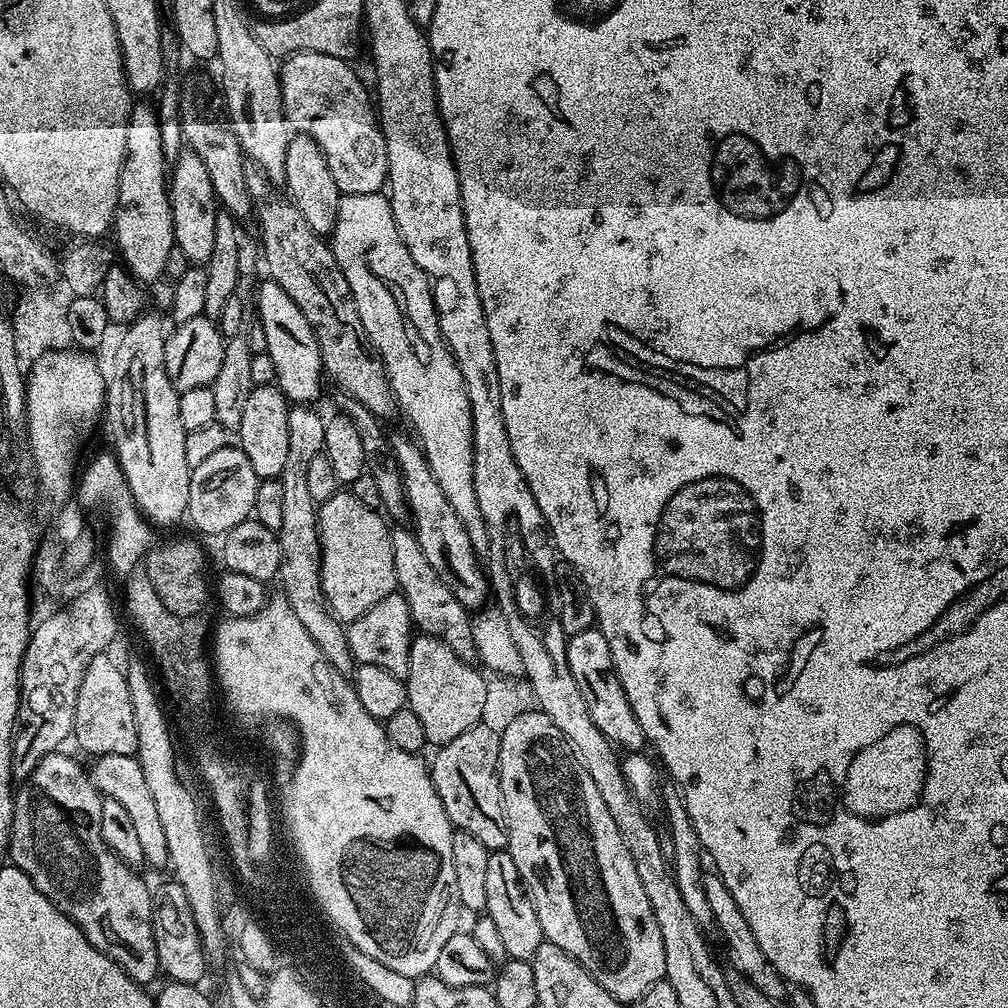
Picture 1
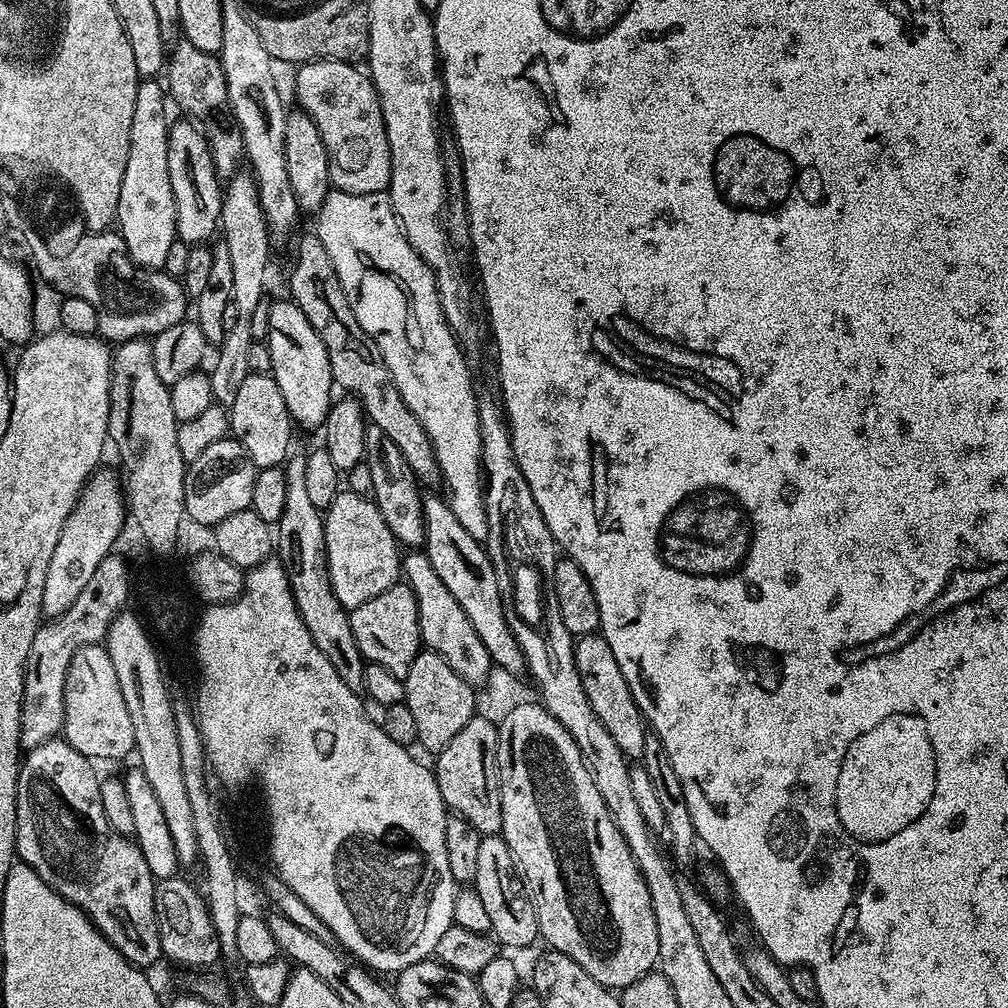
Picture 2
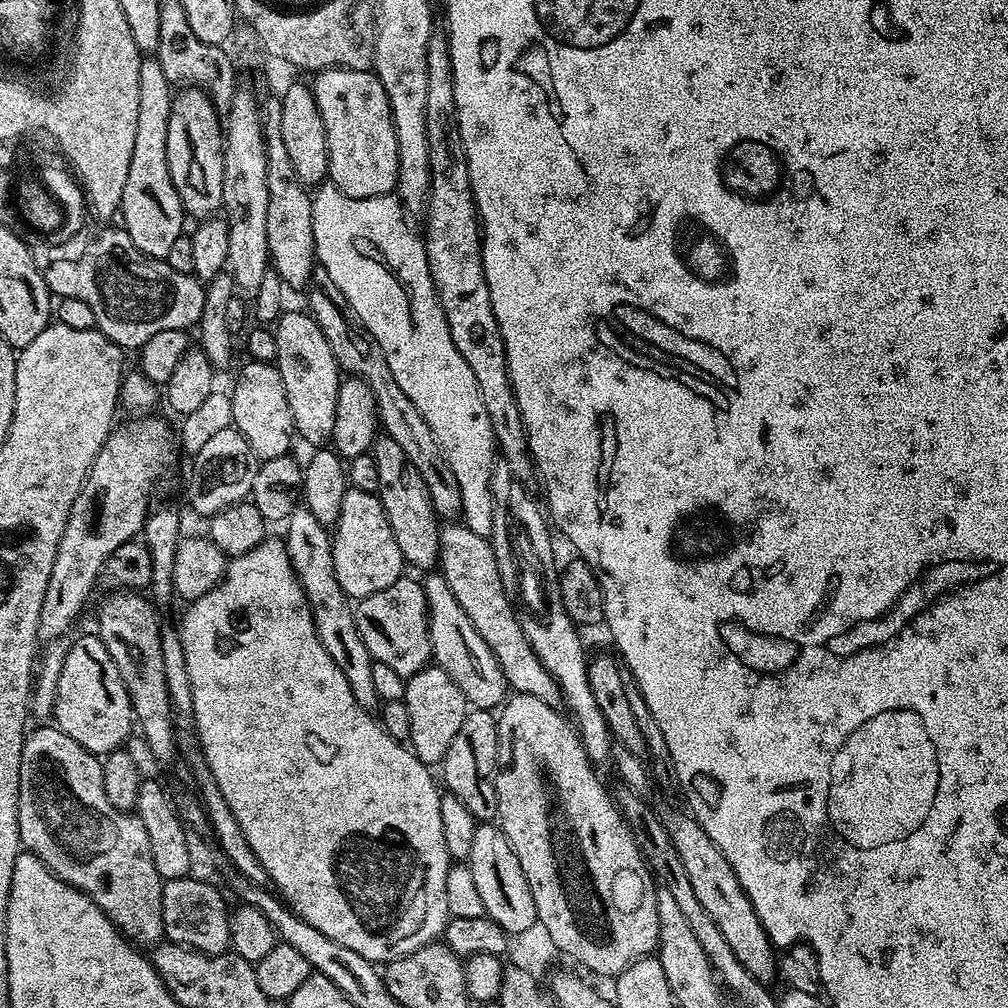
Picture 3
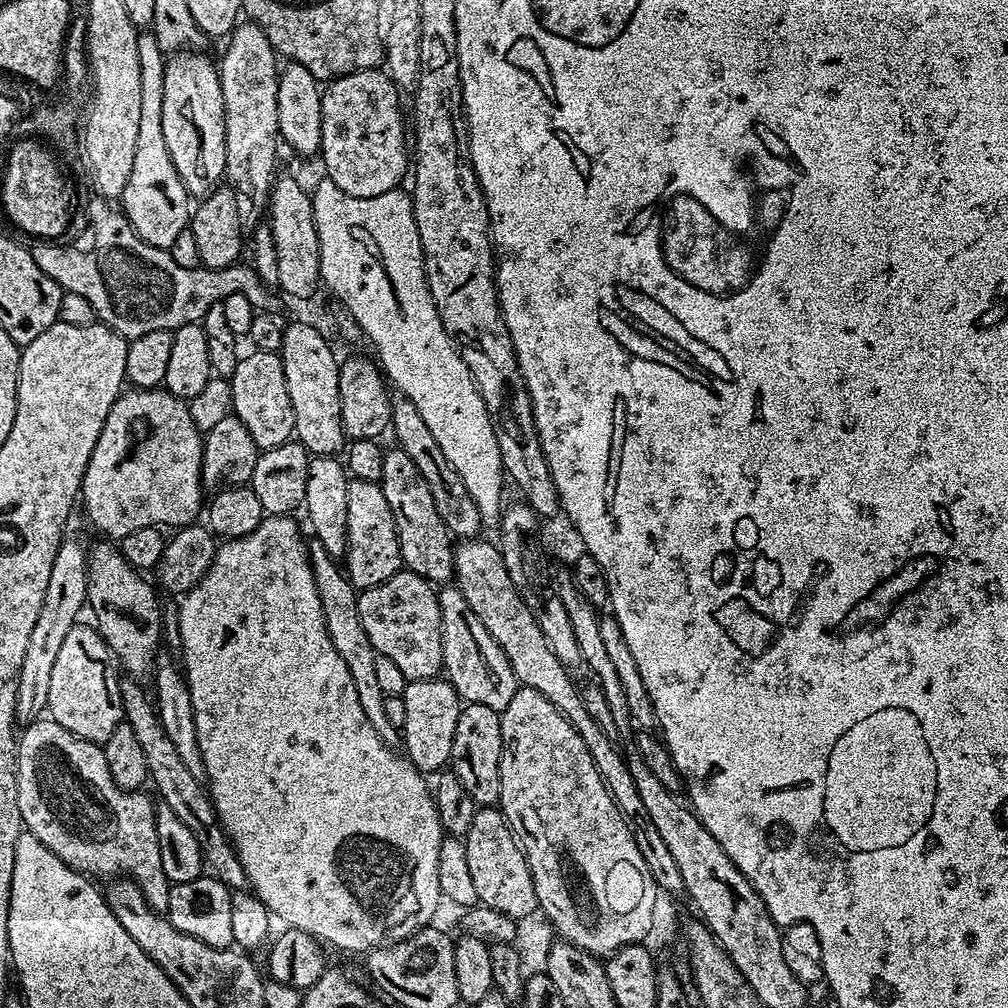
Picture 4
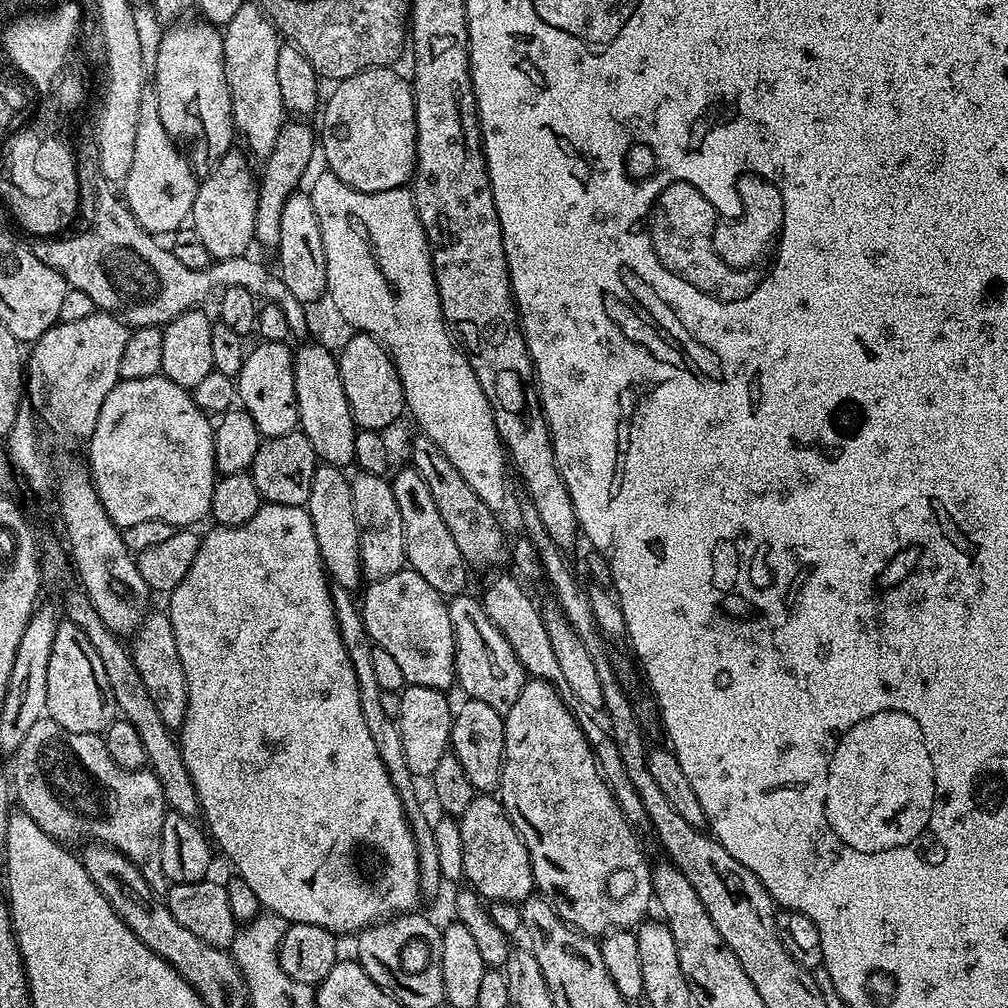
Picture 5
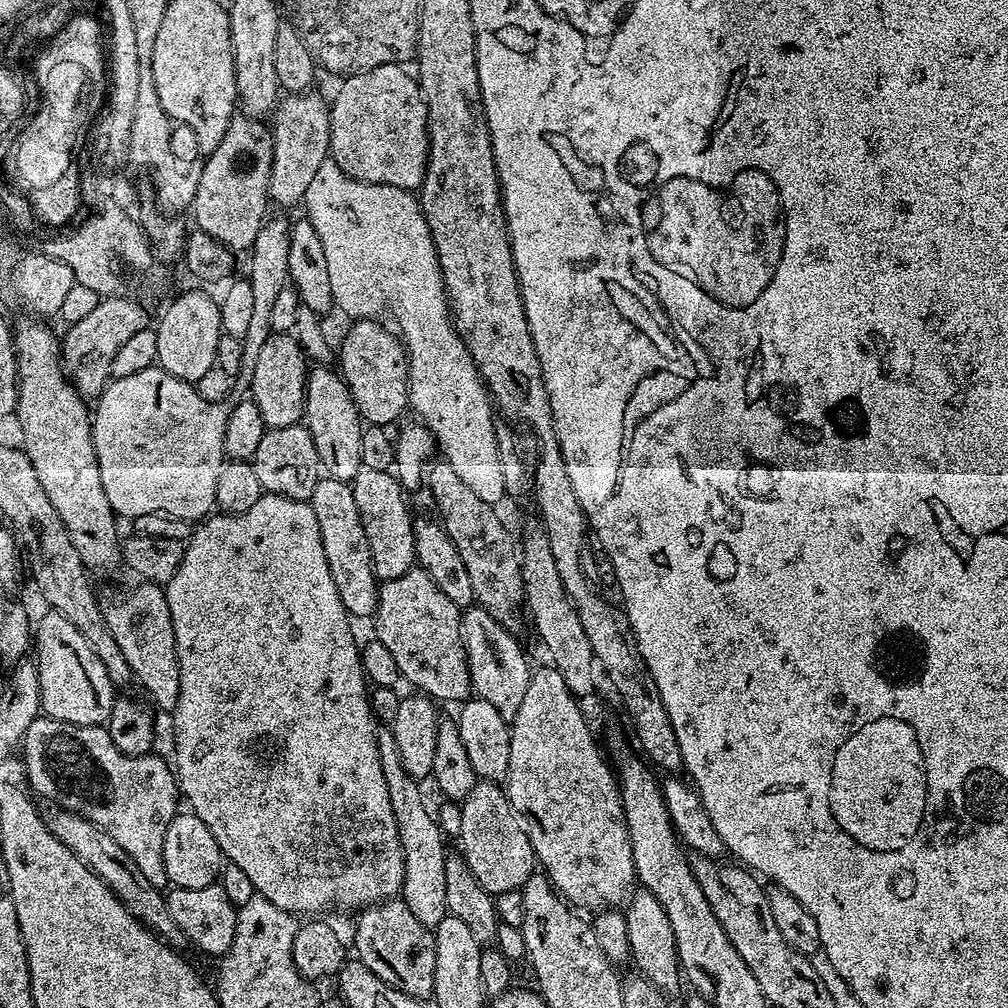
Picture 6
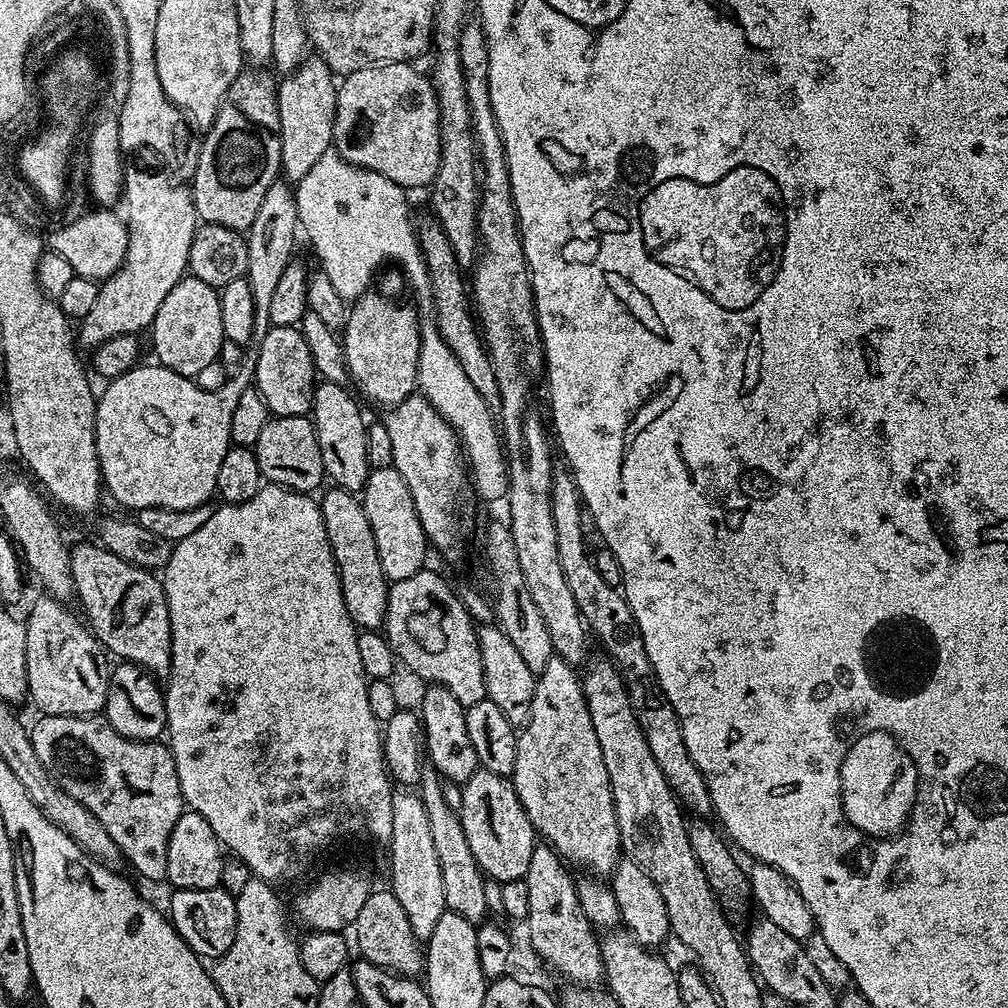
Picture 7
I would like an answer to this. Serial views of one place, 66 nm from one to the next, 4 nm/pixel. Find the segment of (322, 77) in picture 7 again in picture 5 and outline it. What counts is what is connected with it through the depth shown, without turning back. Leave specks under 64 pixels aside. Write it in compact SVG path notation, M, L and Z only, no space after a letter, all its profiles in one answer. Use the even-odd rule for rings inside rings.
M285 123L278 134L278 142L274 142L274 150L263 161L264 174L258 178L256 189L256 217L254 230L255 243L268 250L275 249L278 242L278 226L282 226L282 206L286 206L286 198L290 198L301 187L300 179L304 171L312 164L312 155L318 152L318 136L308 124Z

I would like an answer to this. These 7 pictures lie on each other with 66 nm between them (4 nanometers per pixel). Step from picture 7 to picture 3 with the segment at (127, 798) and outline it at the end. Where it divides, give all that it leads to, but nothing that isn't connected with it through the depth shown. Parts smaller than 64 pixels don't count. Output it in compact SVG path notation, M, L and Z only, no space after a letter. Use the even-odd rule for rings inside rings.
M58 727L36 728L33 732L31 729L25 735L18 794L20 843L25 849L35 852L60 880L65 880L78 891L85 892L112 919L113 924L129 941L137 945L155 946L161 943L164 936L164 881L161 880L154 866L154 858L150 854L150 838L146 834L146 826L142 826L139 816L115 810L109 811L109 816L102 817L100 821L92 820L88 824L87 818L84 817L84 804L76 800L72 791L76 788L76 768L88 768L92 763L93 757L81 751L78 742L74 742L74 738L70 738Z

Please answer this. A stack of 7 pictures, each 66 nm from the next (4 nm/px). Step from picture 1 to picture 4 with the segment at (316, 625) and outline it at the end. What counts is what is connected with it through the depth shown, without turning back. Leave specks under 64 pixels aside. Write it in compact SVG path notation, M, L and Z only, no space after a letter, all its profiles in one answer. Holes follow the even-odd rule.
M309 543L306 551L328 637L334 650L342 658L342 662L346 662L346 670L350 672L350 678L354 680L354 690L358 692L358 702L362 702L362 711L366 714L366 722L370 722L370 726L374 726L378 738L382 738L382 742L388 748L399 749L402 744L402 732L401 729L391 725L386 718L385 694L382 686L378 686L378 681L374 675L376 652L373 650L370 640L366 638L366 632L362 630L362 624L358 618L357 589L352 587L347 575L342 571L341 565L321 544Z

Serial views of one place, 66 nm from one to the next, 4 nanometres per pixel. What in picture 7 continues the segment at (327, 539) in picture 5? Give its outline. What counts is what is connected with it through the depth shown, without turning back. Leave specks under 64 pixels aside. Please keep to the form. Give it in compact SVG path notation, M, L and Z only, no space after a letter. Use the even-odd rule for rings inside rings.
M329 487L324 497L319 497L322 522L326 522L326 538L330 538L330 550L334 554L336 569L340 575L342 598L346 602L346 610L350 610L350 618L360 630L380 630L384 627L384 619L388 613L389 581L382 574L382 562L378 562L378 545L374 543L374 530L370 530L370 521L366 519L364 501L357 493L347 492L345 488Z

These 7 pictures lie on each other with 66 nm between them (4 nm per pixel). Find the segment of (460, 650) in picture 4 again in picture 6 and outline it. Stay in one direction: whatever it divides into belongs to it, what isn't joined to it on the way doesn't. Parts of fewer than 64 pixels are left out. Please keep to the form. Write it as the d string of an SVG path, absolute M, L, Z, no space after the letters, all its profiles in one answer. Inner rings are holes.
M479 606L463 609L460 629L464 638L464 649L468 655L468 669L472 691L479 699L490 702L502 718L511 722L522 706L522 697L526 695L526 686L530 686L533 665L528 665L524 652L515 635L507 632L490 614Z

